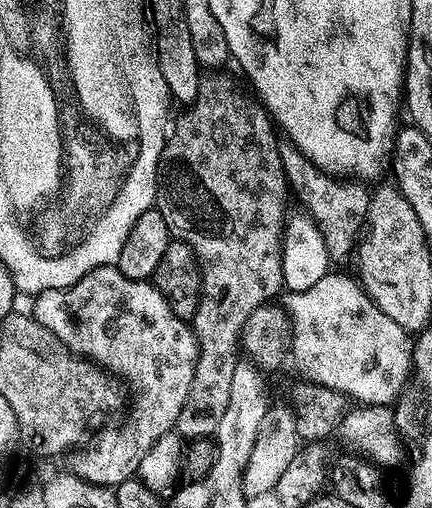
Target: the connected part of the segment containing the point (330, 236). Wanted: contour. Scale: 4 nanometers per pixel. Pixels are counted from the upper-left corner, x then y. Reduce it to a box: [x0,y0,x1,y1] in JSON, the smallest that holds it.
[280,142,369,261]

